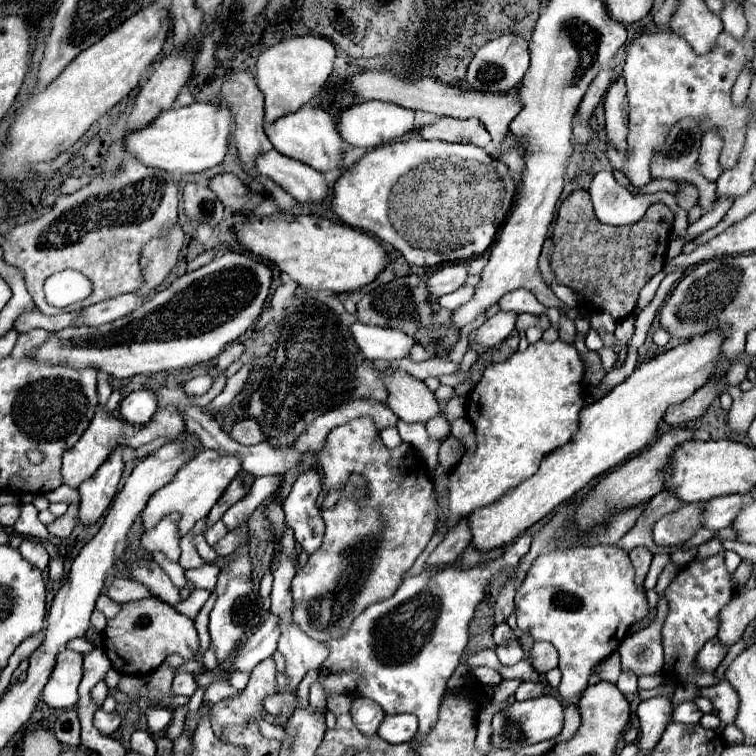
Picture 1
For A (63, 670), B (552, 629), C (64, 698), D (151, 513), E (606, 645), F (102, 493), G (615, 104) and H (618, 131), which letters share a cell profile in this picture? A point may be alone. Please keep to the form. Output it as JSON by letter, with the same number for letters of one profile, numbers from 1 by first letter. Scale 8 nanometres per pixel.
{"A":1,"B":2,"C":1,"D":3,"E":2,"F":4,"G":5,"H":5}

